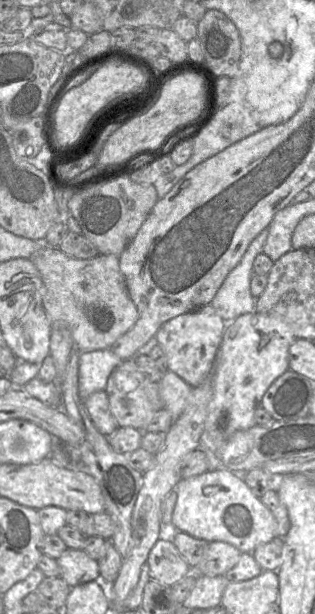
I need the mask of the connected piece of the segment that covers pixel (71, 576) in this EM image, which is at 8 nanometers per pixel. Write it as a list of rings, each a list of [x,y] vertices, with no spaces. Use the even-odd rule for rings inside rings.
[[[67,548],[56,560],[61,570],[60,577],[70,587],[100,580],[98,561],[91,558],[83,550]]]

